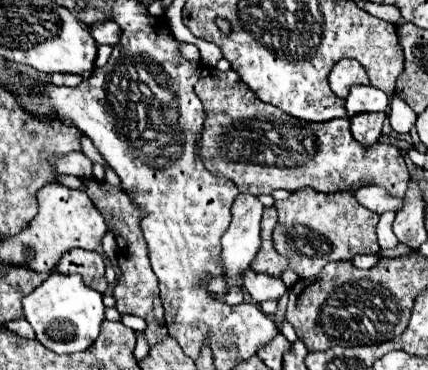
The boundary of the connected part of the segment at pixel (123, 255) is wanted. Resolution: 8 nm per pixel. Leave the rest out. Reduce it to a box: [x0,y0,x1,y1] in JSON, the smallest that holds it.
[79,177,167,347]

